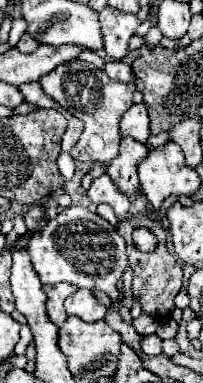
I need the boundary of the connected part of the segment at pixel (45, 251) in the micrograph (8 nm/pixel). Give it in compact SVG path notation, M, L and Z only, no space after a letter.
M67 207L55 219L51 219L43 231L37 231L29 239L29 255L33 271L39 275L41 283L73 283L83 289L101 289L113 303L117 303L117 279L121 279L127 265L125 241L117 229L107 223L97 213L91 213L85 207Z

